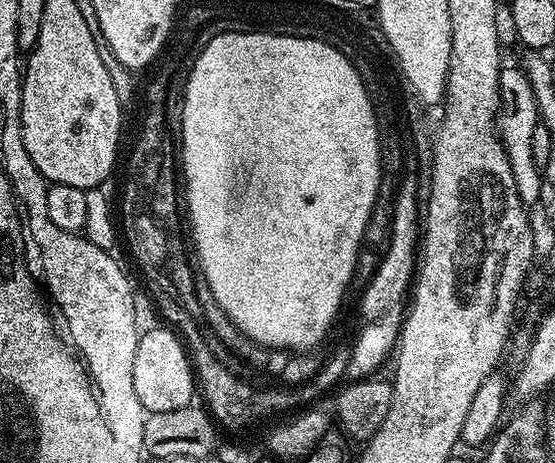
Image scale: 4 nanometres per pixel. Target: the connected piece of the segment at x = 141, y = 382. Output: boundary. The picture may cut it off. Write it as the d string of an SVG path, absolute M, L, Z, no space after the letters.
M162 326L163 328L151 328L142 333L137 342L137 354L133 358L133 390L137 390L137 398L141 398L141 406L143 407L144 413L150 414L152 412L164 412L165 410L181 410L182 408L188 407L192 403L192 398L196 395L196 383L195 376L191 370L191 363L188 360L187 350L184 341L181 339L180 333L172 330L170 327Z

